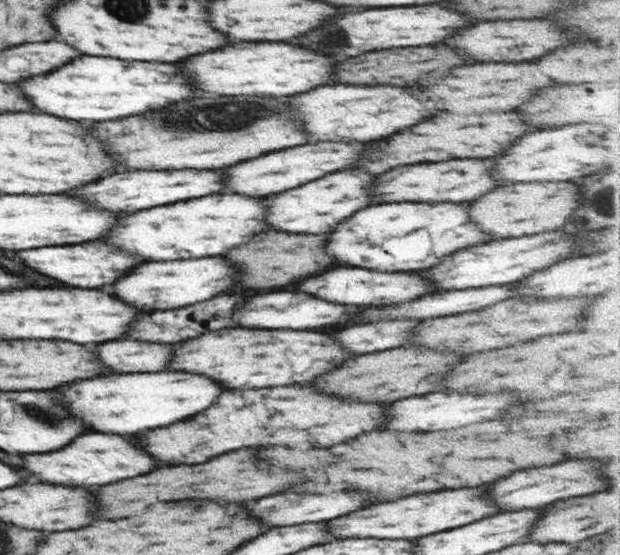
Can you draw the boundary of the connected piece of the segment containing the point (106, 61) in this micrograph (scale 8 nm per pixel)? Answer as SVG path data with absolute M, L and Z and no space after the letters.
M79 56L69 64L45 76L33 76L17 82L19 91L45 114L71 120L117 120L131 114L143 114L153 108L163 108L193 96L193 86L173 64L159 62L129 62L101 56Z

